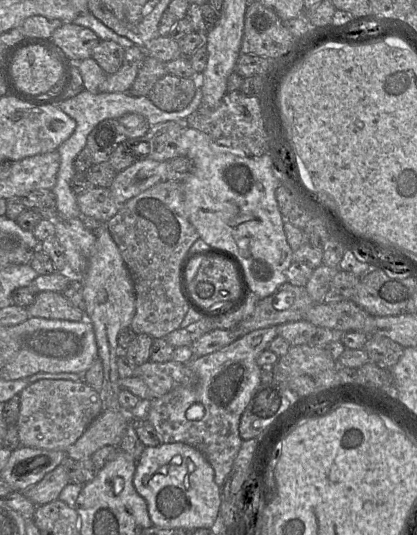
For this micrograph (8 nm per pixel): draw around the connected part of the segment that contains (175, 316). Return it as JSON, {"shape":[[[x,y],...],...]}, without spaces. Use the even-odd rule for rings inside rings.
{"shape":[[[165,181],[128,200],[107,222],[107,228],[116,243],[131,275],[135,291],[135,314],[131,322],[134,333],[148,334],[153,339],[161,338],[180,328],[190,306],[182,285],[182,272],[190,261],[191,246],[200,238],[190,222],[183,193],[183,182]]]}

